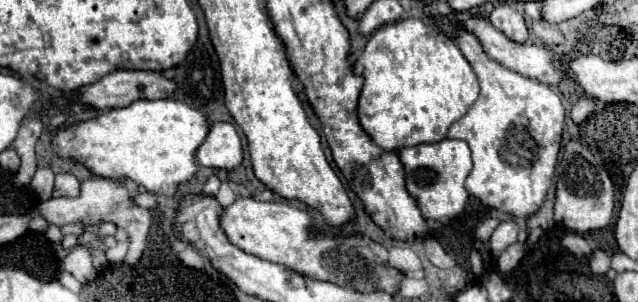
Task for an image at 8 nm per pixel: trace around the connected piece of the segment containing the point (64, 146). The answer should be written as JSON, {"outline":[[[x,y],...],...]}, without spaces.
{"outline":[[[142,99],[58,129],[52,137],[52,149],[58,157],[80,163],[92,175],[132,179],[152,193],[174,195],[180,183],[196,175],[194,153],[206,135],[208,119],[204,111],[174,99]]]}

